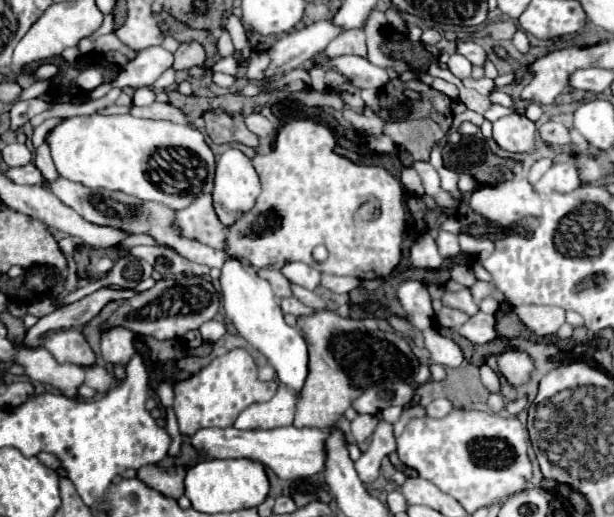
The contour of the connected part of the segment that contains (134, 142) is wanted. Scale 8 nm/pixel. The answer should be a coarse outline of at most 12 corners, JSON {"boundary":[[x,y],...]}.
{"boundary":[[69,117],[57,173],[169,209],[211,193],[193,125]]}

